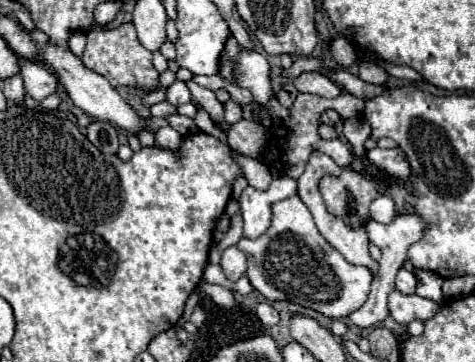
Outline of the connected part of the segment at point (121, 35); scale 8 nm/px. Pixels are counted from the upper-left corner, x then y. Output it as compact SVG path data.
M132 22L120 24L116 28L108 26L92 26L86 34L86 48L82 54L82 62L86 68L104 76L114 88L142 88L152 92L158 88L158 72L152 66L152 52L148 52L136 38L136 30Z

